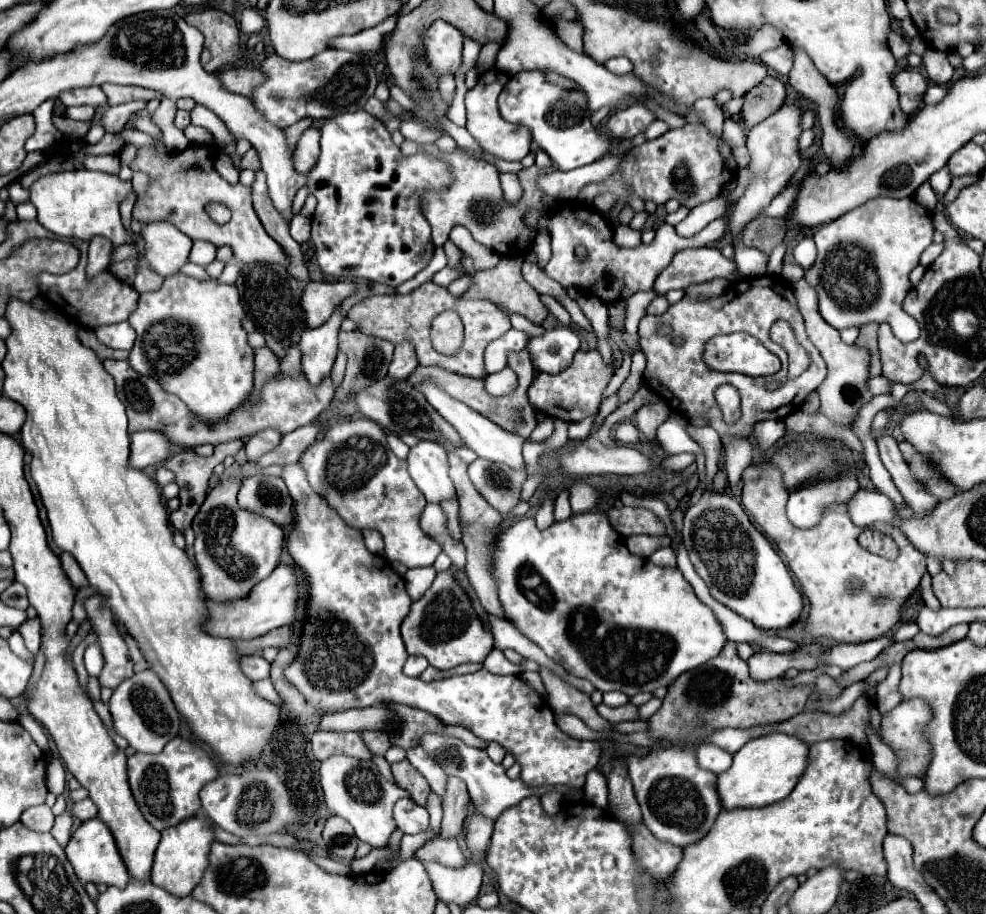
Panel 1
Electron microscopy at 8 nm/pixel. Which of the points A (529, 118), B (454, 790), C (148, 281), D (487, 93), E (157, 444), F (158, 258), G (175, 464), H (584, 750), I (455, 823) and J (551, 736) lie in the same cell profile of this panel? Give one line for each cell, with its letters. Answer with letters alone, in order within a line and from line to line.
A
B I
C
D
E
F
G
H J

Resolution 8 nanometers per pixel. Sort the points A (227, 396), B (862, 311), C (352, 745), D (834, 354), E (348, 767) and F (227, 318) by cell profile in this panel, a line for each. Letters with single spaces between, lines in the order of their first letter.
A F
B
C
D
E

